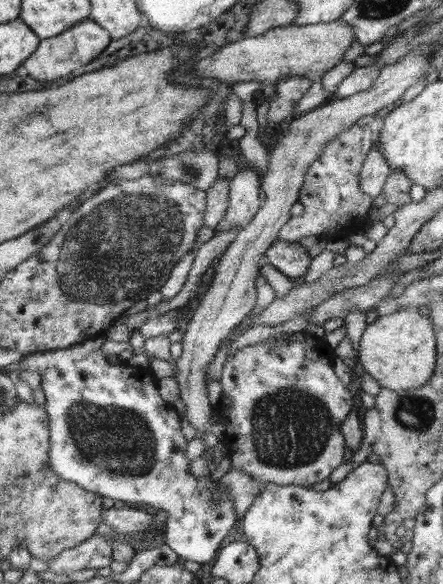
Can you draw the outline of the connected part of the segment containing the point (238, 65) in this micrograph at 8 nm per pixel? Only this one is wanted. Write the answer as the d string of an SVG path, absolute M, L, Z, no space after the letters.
M340 19L336 22L313 24L312 26L277 27L269 30L266 34L255 37L246 36L237 41L229 42L219 48L215 54L195 67L197 77L209 77L236 87L239 83L261 83L264 97L273 96L275 83L281 76L303 77L313 81L319 81L325 76L327 70L342 61L345 51L349 49L355 40L353 29L349 28Z

